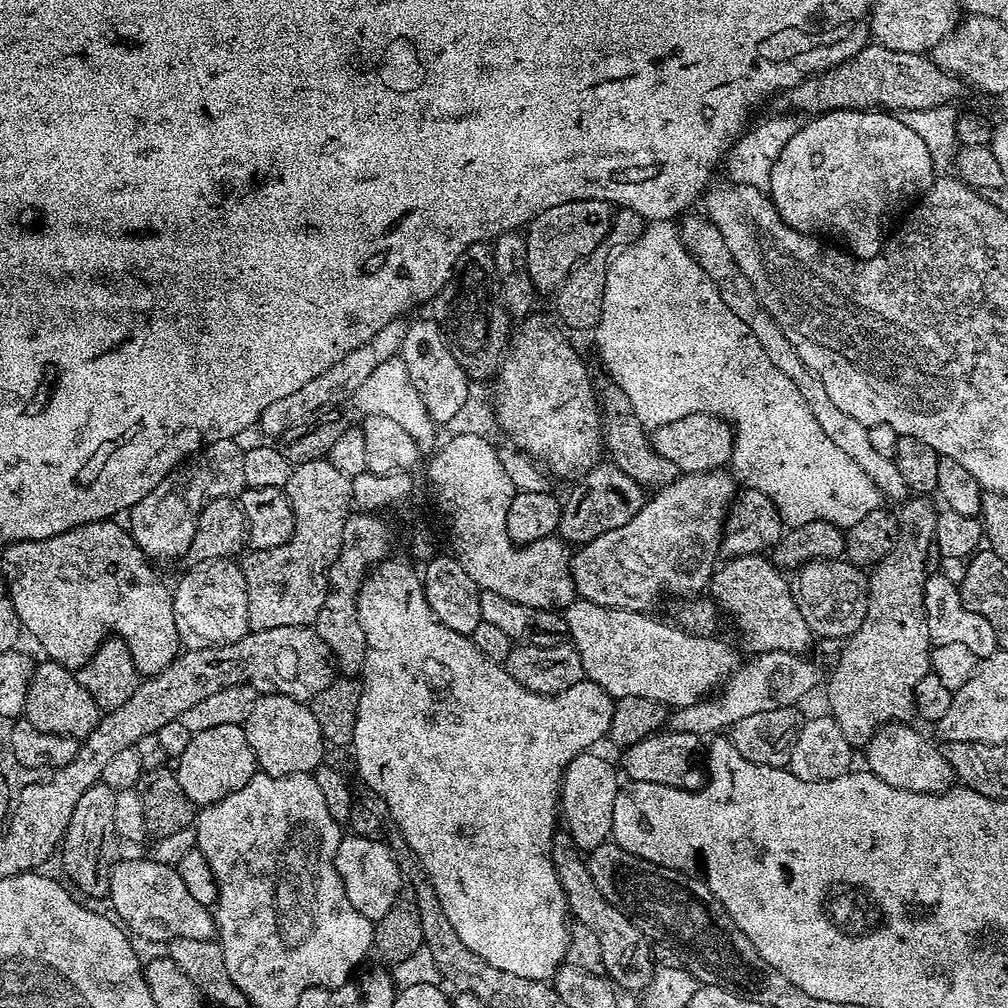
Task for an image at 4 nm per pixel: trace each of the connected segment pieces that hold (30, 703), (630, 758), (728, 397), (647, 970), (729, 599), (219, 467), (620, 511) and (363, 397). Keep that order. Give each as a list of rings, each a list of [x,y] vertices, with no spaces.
[[[44,658],[33,667],[30,686],[26,690],[26,706],[23,719],[46,734],[69,736],[84,741],[98,726],[102,709],[94,698],[78,683],[75,671],[63,668],[58,662]]]
[[[658,731],[623,749],[622,756],[622,772],[625,777],[628,775],[629,781],[654,782],[671,788],[684,788],[688,792],[696,792],[706,783],[706,748],[701,737],[689,732]]]
[[[653,220],[645,223],[643,234],[633,244],[619,249],[609,259],[600,321],[596,324],[594,335],[596,335],[596,348],[600,351],[600,356],[604,359],[609,374],[612,375],[609,377],[618,378],[620,387],[632,399],[632,412],[638,414],[645,429],[655,430],[666,422],[674,422],[678,418],[686,418],[690,414],[699,412],[708,412],[711,416],[720,416],[723,420],[728,421],[732,425],[734,433],[735,447],[732,449],[730,468],[735,479],[740,482],[745,480],[744,484],[749,489],[756,489],[764,495],[771,496],[785,525],[829,520],[830,523],[847,530],[866,518],[872,510],[881,507],[882,497],[874,482],[862,472],[858,462],[854,462],[854,458],[850,458],[850,454],[838,450],[838,446],[834,446],[834,442],[830,442],[830,438],[826,438],[822,426],[818,426],[814,414],[810,414],[810,406],[806,406],[806,398],[802,398],[802,394],[798,394],[798,386],[794,386],[794,382],[790,382],[790,378],[786,378],[786,374],[782,374],[782,370],[778,370],[778,366],[774,366],[774,362],[770,362],[770,357],[766,355],[766,350],[762,350],[758,338],[754,338],[754,334],[750,334],[750,326],[746,326],[746,322],[738,319],[734,315],[734,310],[730,310],[730,306],[726,306],[726,302],[722,302],[719,288],[700,269],[700,263],[688,253],[688,248],[680,241],[680,234],[675,223],[666,220]]]
[[[567,830],[557,831],[552,837],[552,861],[558,882],[562,882],[562,890],[566,894],[571,919],[588,927],[602,945],[602,962],[608,979],[617,989],[625,988],[628,992],[639,993],[647,988],[654,971],[654,948],[649,937],[638,930],[638,926],[634,926],[634,922],[630,922],[630,918],[622,914],[614,902],[606,902],[606,894],[602,894],[602,890],[594,884],[594,878],[590,878],[587,859]]]
[[[764,554],[734,556],[724,562],[712,573],[710,596],[716,601],[719,611],[724,614],[729,612],[733,622],[741,628],[740,636],[749,653],[807,653],[814,634],[810,626],[806,626],[802,610],[798,610],[798,602],[794,602],[789,577]]]
[[[233,438],[207,444],[178,465],[169,476],[162,478],[162,482],[158,482],[158,486],[154,486],[154,490],[142,498],[142,502],[130,509],[126,516],[126,527],[149,561],[187,557],[194,542],[196,523],[200,521],[206,505],[218,498],[239,497],[244,491],[244,448],[240,442]]]
[[[601,462],[595,468],[580,477],[571,485],[572,493],[568,501],[563,501],[560,509],[559,539],[572,546],[579,546],[598,538],[598,534],[607,534],[610,530],[618,530],[618,526],[626,526],[638,510],[642,510],[646,499],[643,484],[634,482],[630,474],[622,474],[611,462]]]
[[[399,356],[382,362],[382,365],[378,366],[378,369],[374,370],[374,373],[370,374],[370,377],[366,378],[361,386],[358,386],[352,404],[361,411],[361,415],[380,415],[393,419],[414,440],[421,451],[431,451],[437,443],[436,431],[438,431],[438,425],[435,420],[430,418],[429,410],[426,409],[421,394],[418,393],[418,390],[415,390],[413,382],[410,381],[410,376],[406,372],[405,362]]]

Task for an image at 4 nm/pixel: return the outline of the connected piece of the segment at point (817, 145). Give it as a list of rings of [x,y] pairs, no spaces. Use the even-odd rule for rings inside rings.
[[[843,108],[813,115],[809,120],[812,120],[809,124],[808,121],[801,123],[798,134],[782,146],[774,170],[766,173],[766,191],[772,198],[772,205],[794,230],[820,238],[837,236],[844,240],[843,247],[857,260],[874,258],[885,251],[884,239],[892,223],[894,228],[901,213],[931,186],[934,169],[930,150],[926,150],[926,142],[896,114],[859,114],[855,108]]]

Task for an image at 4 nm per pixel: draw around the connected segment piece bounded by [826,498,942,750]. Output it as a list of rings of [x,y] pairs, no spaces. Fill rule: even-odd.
[[[910,498],[899,505],[896,512],[898,522],[898,536],[896,545],[879,564],[875,565],[874,571],[868,576],[868,605],[866,606],[866,618],[862,618],[862,626],[858,626],[858,630],[853,636],[847,637],[843,641],[844,649],[840,652],[840,657],[836,660],[836,665],[832,668],[832,673],[827,673],[826,688],[828,684],[828,708],[833,720],[838,722],[838,730],[842,730],[842,735],[845,736],[846,742],[850,742],[853,749],[860,750],[868,743],[868,739],[876,733],[876,729],[882,727],[884,724],[891,724],[893,722],[904,722],[911,717],[916,710],[916,703],[914,702],[914,690],[918,686],[918,682],[922,682],[924,676],[929,675],[930,672],[930,653],[934,647],[932,639],[930,638],[930,630],[928,629],[928,615],[924,609],[924,591],[926,590],[926,582],[937,571],[936,563],[941,563],[942,557],[938,550],[938,538],[936,531],[938,530],[938,522],[936,521],[938,515],[938,508],[935,503],[931,504],[931,499],[928,498]]]

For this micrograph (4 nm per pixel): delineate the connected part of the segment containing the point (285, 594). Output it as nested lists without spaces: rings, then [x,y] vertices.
[[[326,458],[295,465],[283,490],[294,510],[294,534],[282,546],[257,548],[242,560],[248,627],[254,632],[274,630],[274,626],[315,625],[326,598],[328,571],[342,546],[342,526],[354,511],[352,477],[342,474]]]

